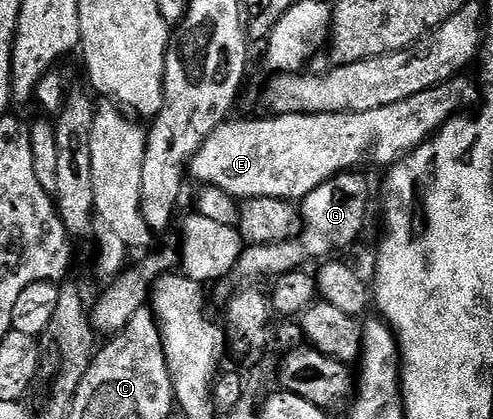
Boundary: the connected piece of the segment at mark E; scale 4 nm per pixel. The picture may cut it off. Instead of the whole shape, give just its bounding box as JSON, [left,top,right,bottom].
[189,78,477,201]

